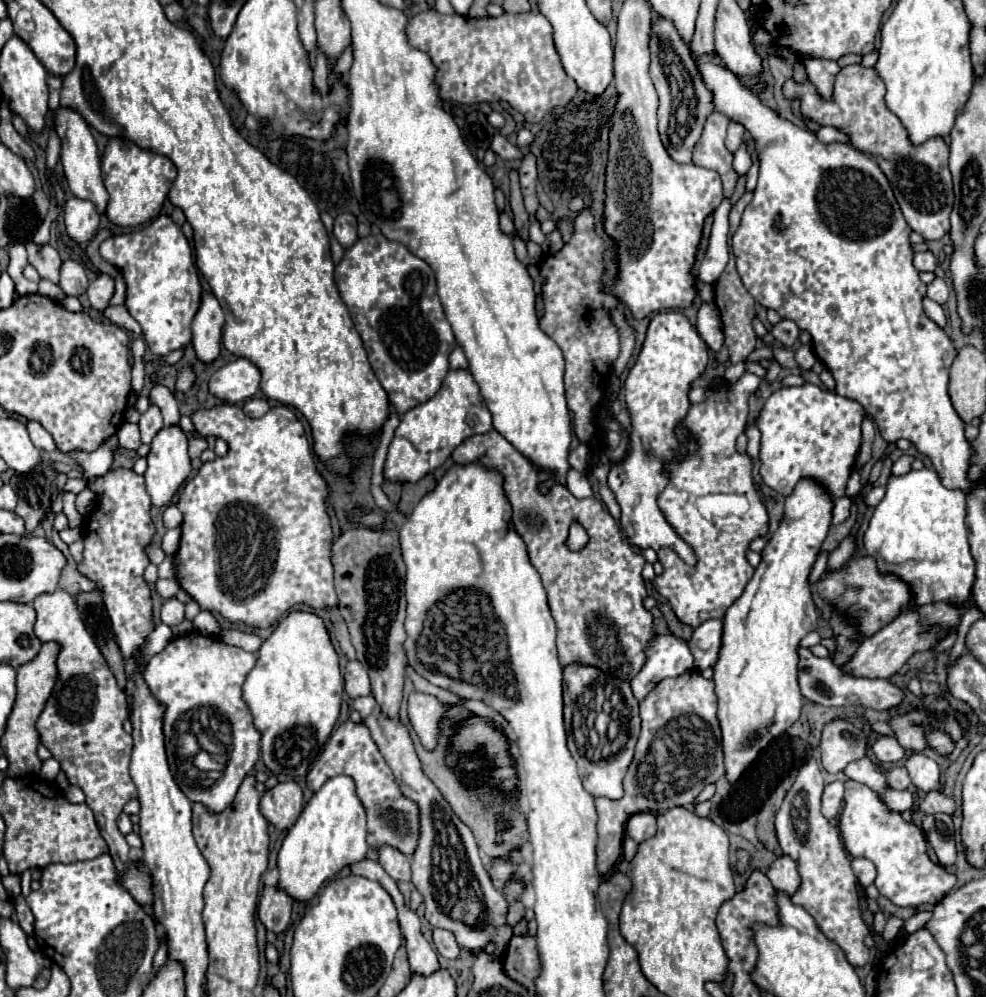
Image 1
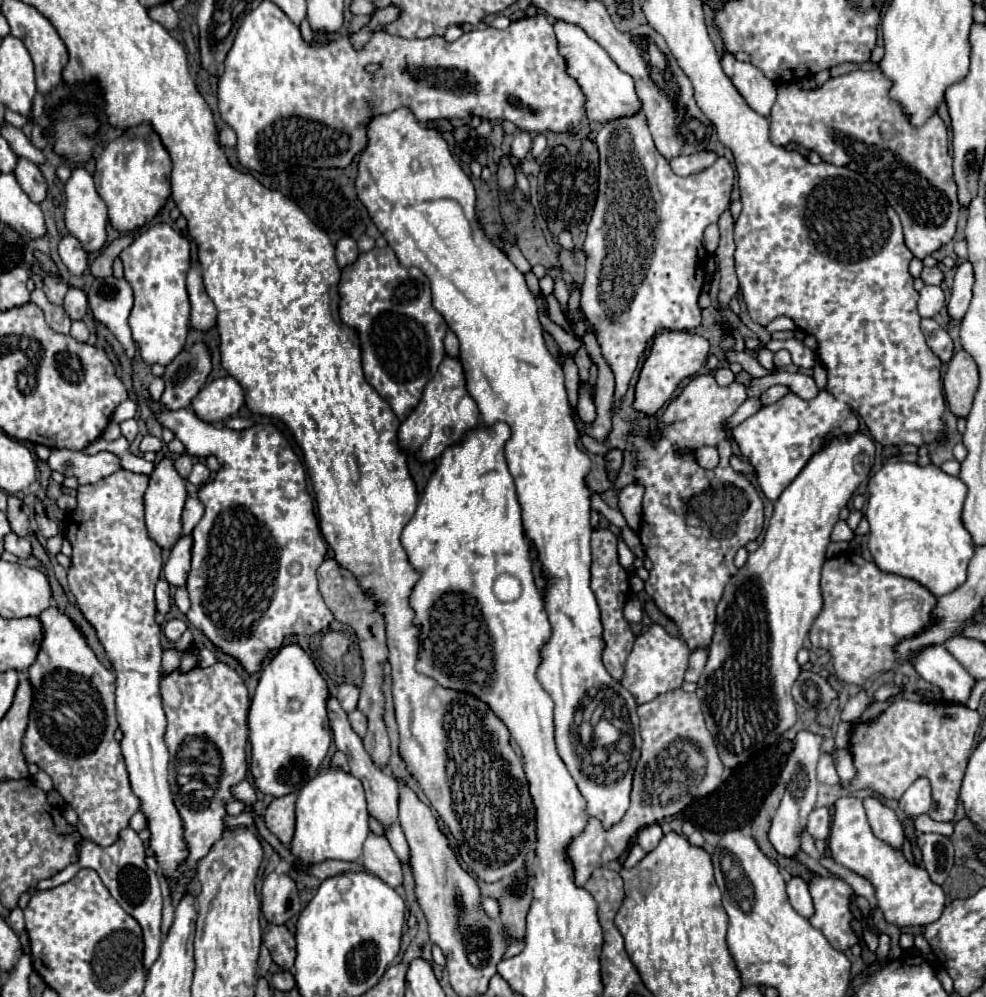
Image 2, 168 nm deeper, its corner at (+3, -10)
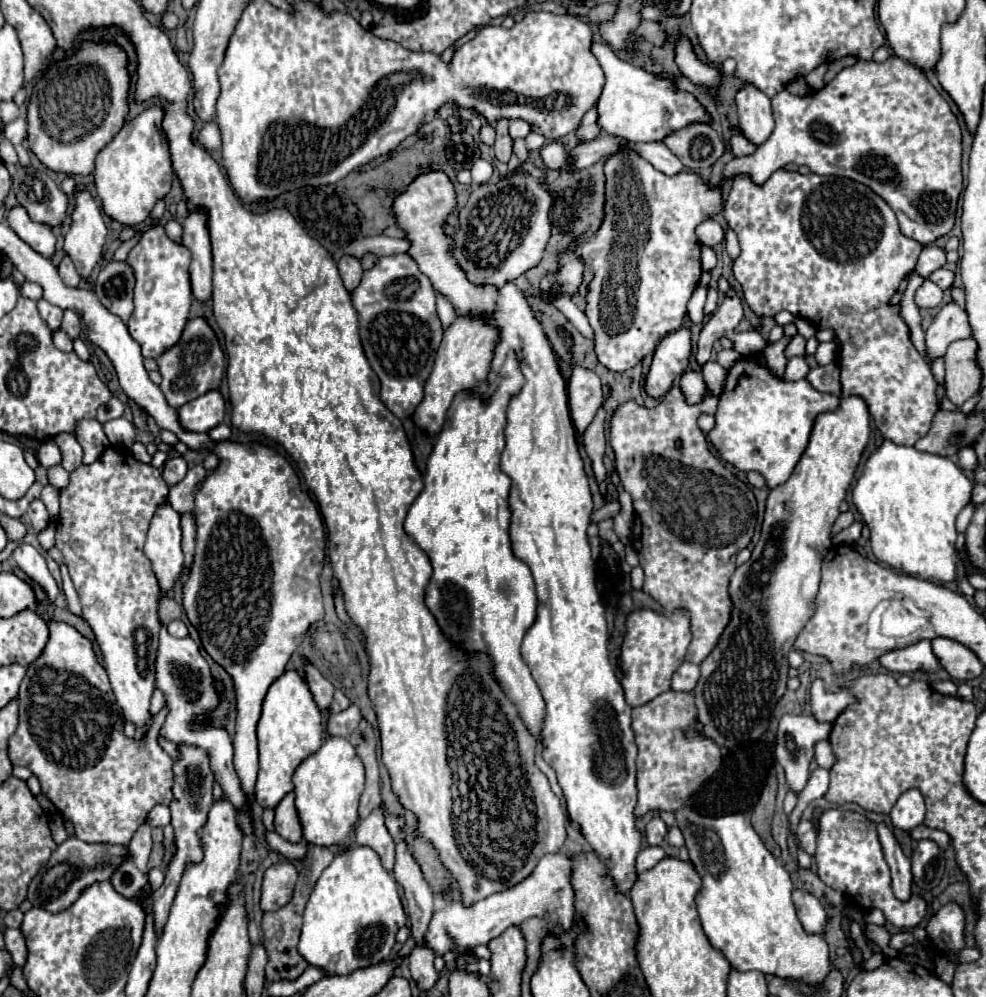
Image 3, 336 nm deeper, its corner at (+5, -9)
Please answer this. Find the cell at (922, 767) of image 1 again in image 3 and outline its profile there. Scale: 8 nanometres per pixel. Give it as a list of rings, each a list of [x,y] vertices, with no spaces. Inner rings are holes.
[[[909,789],[901,793],[889,815],[891,815],[893,825],[905,831],[911,831],[915,829],[915,825],[921,825],[925,817],[925,801],[923,801],[921,791]]]

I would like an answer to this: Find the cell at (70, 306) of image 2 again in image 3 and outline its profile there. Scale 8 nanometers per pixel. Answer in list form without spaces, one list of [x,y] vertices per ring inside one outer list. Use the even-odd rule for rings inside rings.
[[[67,309],[61,327],[63,327],[63,331],[67,331],[67,335],[69,335],[71,339],[79,337],[79,335],[81,335],[81,319],[79,319],[79,315],[77,315],[75,311]]]

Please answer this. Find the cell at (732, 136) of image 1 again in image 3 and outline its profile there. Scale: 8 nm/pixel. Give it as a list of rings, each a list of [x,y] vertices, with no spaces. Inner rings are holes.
[[[621,149],[621,151],[617,151],[605,159],[605,217],[603,217],[603,223],[597,229],[597,233],[581,245],[581,259],[593,269],[593,279],[587,287],[587,297],[585,297],[585,301],[587,301],[585,315],[589,319],[589,325],[595,331],[595,353],[597,353],[597,359],[603,367],[607,367],[609,371],[627,371],[627,369],[635,367],[647,353],[653,353],[655,345],[667,333],[673,333],[673,331],[683,327],[685,317],[687,317],[687,301],[693,295],[695,287],[699,285],[699,279],[703,273],[703,269],[701,269],[701,243],[695,235],[695,229],[699,223],[707,221],[709,217],[713,219],[717,213],[721,213],[721,209],[723,209],[723,187],[721,185],[717,185],[717,187],[709,185],[697,171],[683,171],[683,173],[677,173],[673,177],[663,175],[633,149]]]

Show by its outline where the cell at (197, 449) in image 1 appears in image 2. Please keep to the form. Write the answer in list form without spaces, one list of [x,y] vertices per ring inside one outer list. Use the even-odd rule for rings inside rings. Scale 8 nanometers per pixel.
[[[181,454],[181,456],[177,456],[177,458],[175,458],[173,466],[175,466],[175,470],[181,474],[181,478],[187,478],[187,476],[189,476],[189,472],[191,472],[193,460],[191,460],[191,456],[187,456],[187,454]]]

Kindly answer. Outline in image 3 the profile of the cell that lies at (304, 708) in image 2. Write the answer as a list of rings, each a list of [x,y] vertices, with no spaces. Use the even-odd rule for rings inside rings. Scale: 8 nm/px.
[[[287,669],[277,677],[265,699],[257,723],[259,739],[259,773],[255,783],[255,799],[261,807],[275,807],[289,791],[293,791],[291,777],[295,769],[323,745],[321,711],[315,705],[307,681],[295,671]]]

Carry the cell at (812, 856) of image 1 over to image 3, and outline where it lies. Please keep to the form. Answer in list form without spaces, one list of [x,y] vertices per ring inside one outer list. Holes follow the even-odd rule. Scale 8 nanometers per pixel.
[[[783,715],[779,729],[777,729],[777,747],[775,747],[775,757],[779,765],[785,769],[785,779],[787,785],[793,793],[801,793],[809,781],[809,765],[815,755],[815,745],[823,739],[829,739],[833,725],[823,723],[815,719],[813,715]]]

